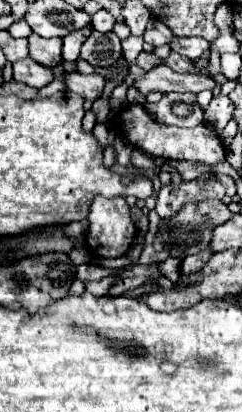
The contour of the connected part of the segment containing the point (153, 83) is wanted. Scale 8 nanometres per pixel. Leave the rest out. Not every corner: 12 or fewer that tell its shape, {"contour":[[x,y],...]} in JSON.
{"contour":[[156,66],[132,84],[140,94],[202,92],[210,76]]}

